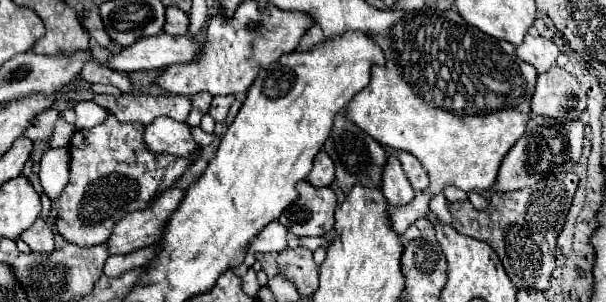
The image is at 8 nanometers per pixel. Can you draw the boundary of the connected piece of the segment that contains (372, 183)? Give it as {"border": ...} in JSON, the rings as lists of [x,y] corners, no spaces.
{"border":[[[342,109],[336,119],[334,119],[334,129],[330,133],[330,137],[324,143],[324,151],[332,157],[332,161],[336,163],[336,183],[338,187],[348,193],[358,181],[366,187],[380,187],[382,183],[382,169],[386,163],[386,149],[372,139],[368,133],[364,133],[358,125],[354,125],[348,117],[346,117],[346,109]]]}

